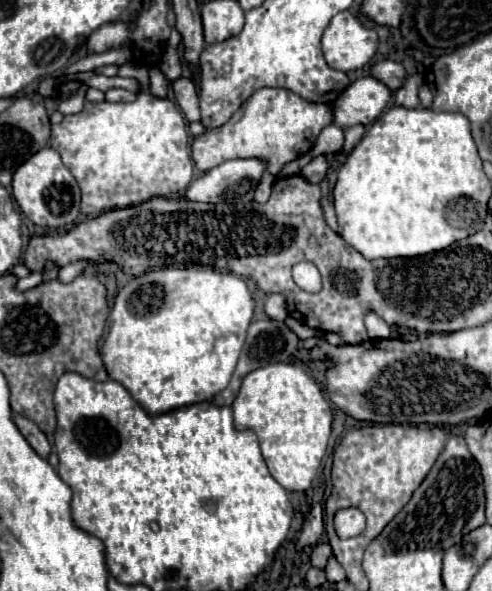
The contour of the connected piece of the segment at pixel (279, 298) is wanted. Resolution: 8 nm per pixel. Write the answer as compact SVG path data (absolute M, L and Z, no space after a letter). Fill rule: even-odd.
M279 293L267 295L265 299L265 313L271 319L285 319L287 317L287 309L285 309L285 297Z

